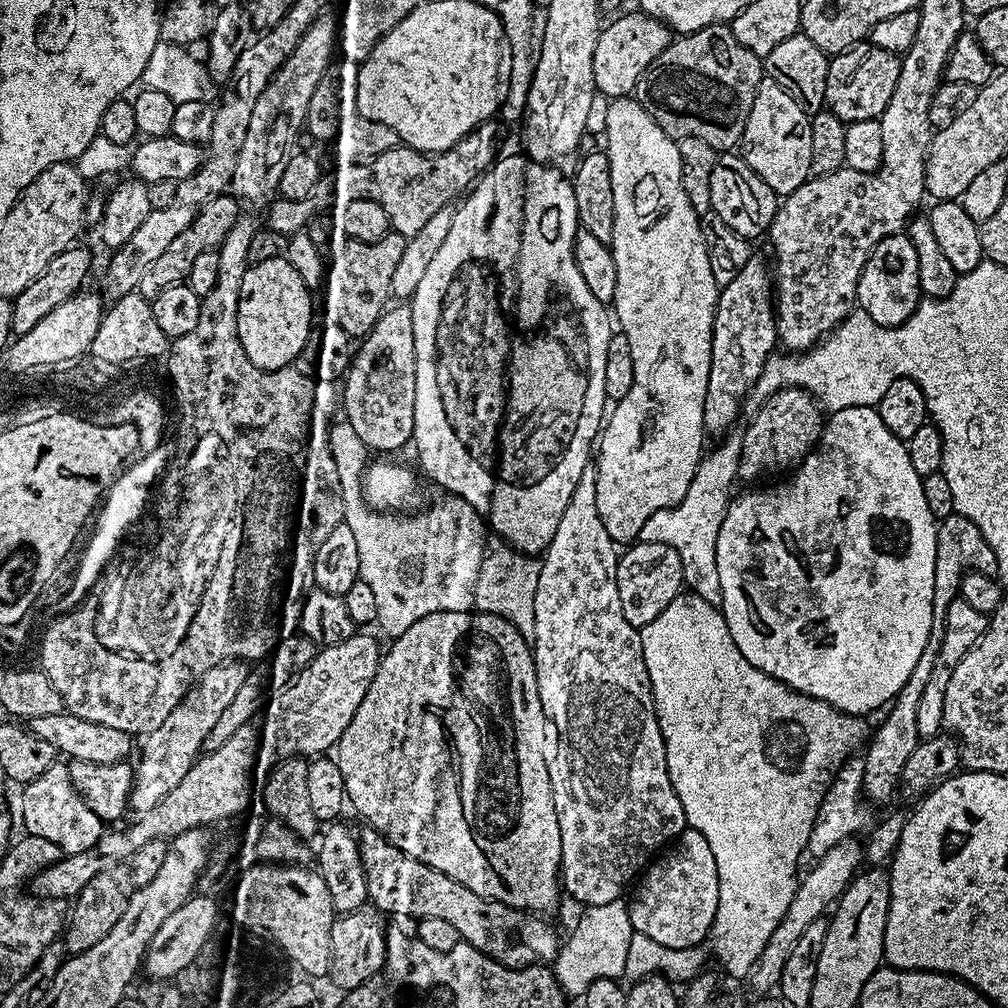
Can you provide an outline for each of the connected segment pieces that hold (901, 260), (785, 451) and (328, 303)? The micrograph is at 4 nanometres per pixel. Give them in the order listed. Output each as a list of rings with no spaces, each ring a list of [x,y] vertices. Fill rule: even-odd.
[[[904,232],[882,238],[870,254],[866,266],[856,283],[856,303],[859,311],[870,314],[874,322],[887,328],[904,324],[922,299],[918,282],[918,250]]]
[[[780,388],[757,408],[760,409],[753,414],[752,421],[740,436],[738,476],[741,481],[760,482],[763,476],[791,473],[815,448],[826,423],[821,405],[805,388]]]
[[[389,232],[378,242],[349,240],[331,257],[322,285],[324,292],[324,320],[342,326],[353,338],[363,338],[389,307],[392,296],[394,270],[406,250],[407,239],[400,232]]]

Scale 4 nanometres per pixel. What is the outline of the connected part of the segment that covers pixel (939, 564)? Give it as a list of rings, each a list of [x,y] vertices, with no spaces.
[[[955,514],[939,521],[936,525],[936,557],[934,558],[934,602],[932,603],[932,625],[930,626],[930,634],[926,642],[926,650],[922,650],[922,658],[918,658],[918,666],[914,666],[914,671],[910,673],[910,678],[906,678],[906,686],[902,686],[902,690],[896,695],[895,700],[891,701],[890,707],[883,713],[884,721],[876,728],[876,733],[871,733],[870,739],[867,741],[866,749],[868,753],[862,756],[864,763],[864,783],[863,795],[874,803],[880,804],[883,800],[888,800],[898,792],[900,775],[902,774],[902,766],[906,766],[906,758],[910,758],[910,754],[914,754],[916,745],[920,743],[920,735],[918,734],[918,702],[922,699],[922,690],[926,690],[926,682],[930,682],[930,670],[934,670],[936,659],[938,658],[938,650],[942,646],[942,634],[946,626],[946,610],[950,606],[950,602],[958,599],[960,594],[960,584],[964,581],[964,577],[970,572],[982,572],[985,574],[998,573],[998,557],[995,556],[990,542],[986,542],[986,538],[982,538],[982,530],[978,530],[978,526],[974,526],[974,522],[970,522],[970,518],[965,516],[957,516]]]

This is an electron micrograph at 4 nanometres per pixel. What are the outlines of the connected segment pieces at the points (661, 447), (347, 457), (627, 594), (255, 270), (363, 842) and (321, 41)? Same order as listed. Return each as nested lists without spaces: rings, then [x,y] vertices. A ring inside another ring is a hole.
[[[616,98],[609,104],[612,105],[604,116],[604,124],[608,127],[606,151],[610,162],[610,182],[614,186],[614,234],[610,245],[614,254],[614,266],[618,266],[618,290],[614,290],[614,320],[619,331],[626,338],[626,342],[630,342],[630,358],[634,358],[634,382],[630,386],[630,394],[626,394],[626,398],[615,401],[613,408],[616,409],[613,412],[611,409],[607,413],[606,423],[598,436],[598,451],[595,453],[594,463],[598,482],[598,514],[602,514],[602,526],[606,526],[606,534],[610,534],[612,540],[632,542],[639,537],[642,526],[646,526],[648,519],[656,512],[662,512],[665,508],[674,508],[682,502],[682,498],[686,498],[686,490],[690,490],[690,482],[705,451],[704,403],[706,402],[706,382],[710,382],[712,323],[718,285],[714,274],[710,274],[710,258],[706,258],[700,217],[697,216],[694,206],[690,206],[690,198],[686,198],[686,190],[682,186],[682,158],[678,154],[677,141],[664,133],[662,126],[658,126],[654,118],[650,118],[650,114],[635,98]]]
[[[346,418],[332,424],[328,445],[334,457],[344,499],[344,522],[355,537],[358,550],[359,579],[368,584],[377,606],[377,625],[388,638],[406,634],[418,618],[435,612],[485,612],[506,618],[525,638],[534,637],[534,593],[538,591],[540,560],[535,555],[516,551],[491,531],[468,500],[451,494],[440,494],[429,508],[421,507],[411,514],[380,512],[365,502],[363,494],[364,469],[370,458],[369,449]]]
[[[640,540],[625,548],[628,549],[625,552],[623,549],[616,562],[618,598],[622,598],[622,614],[626,614],[626,622],[642,629],[654,622],[654,618],[658,618],[658,614],[662,614],[685,587],[682,558],[678,551],[662,542]]]
[[[283,255],[270,258],[270,262],[253,264],[246,270],[238,302],[238,338],[254,366],[273,372],[293,363],[306,345],[308,332],[314,327],[312,296]]]
[[[367,826],[358,832],[360,861],[366,870],[366,890],[373,908],[382,914],[412,916],[413,921],[426,918],[442,918],[458,930],[461,941],[486,954],[492,960],[507,968],[526,968],[532,965],[544,966],[555,960],[560,952],[562,936],[559,936],[545,917],[511,908],[497,900],[482,898],[474,894],[462,882],[446,878],[442,870],[426,866],[410,858],[398,846],[394,846],[380,832]]]
[[[327,18],[315,20],[306,30],[306,34],[302,34],[298,44],[294,46],[290,58],[286,58],[286,62],[282,62],[282,66],[270,78],[266,90],[262,90],[262,94],[258,94],[258,102],[254,102],[254,111],[250,113],[250,123],[246,129],[246,138],[242,141],[242,150],[238,150],[238,162],[234,162],[234,174],[230,185],[231,195],[236,197],[239,207],[243,211],[245,208],[248,212],[263,213],[279,193],[282,173],[286,171],[290,158],[298,151],[299,144],[296,143],[300,140],[300,132],[302,136],[305,131],[304,119],[306,110],[310,106],[310,97],[314,95],[314,86],[318,86],[318,82],[322,82],[322,74],[332,63],[337,42],[337,21],[335,19],[327,20]]]

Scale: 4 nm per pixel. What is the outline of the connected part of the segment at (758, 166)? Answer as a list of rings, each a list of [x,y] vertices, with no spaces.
[[[767,78],[761,80],[758,94],[754,98],[754,106],[750,106],[750,118],[744,127],[738,152],[743,156],[746,166],[750,166],[750,170],[754,170],[754,174],[758,174],[758,178],[762,178],[762,182],[766,182],[766,186],[770,186],[770,190],[776,193],[777,197],[789,196],[812,176],[810,166],[811,125],[809,113],[804,112],[802,106],[798,106],[798,102],[794,102],[794,98],[790,98],[790,94],[786,94],[786,90],[782,90],[782,86],[778,86],[778,82]]]

